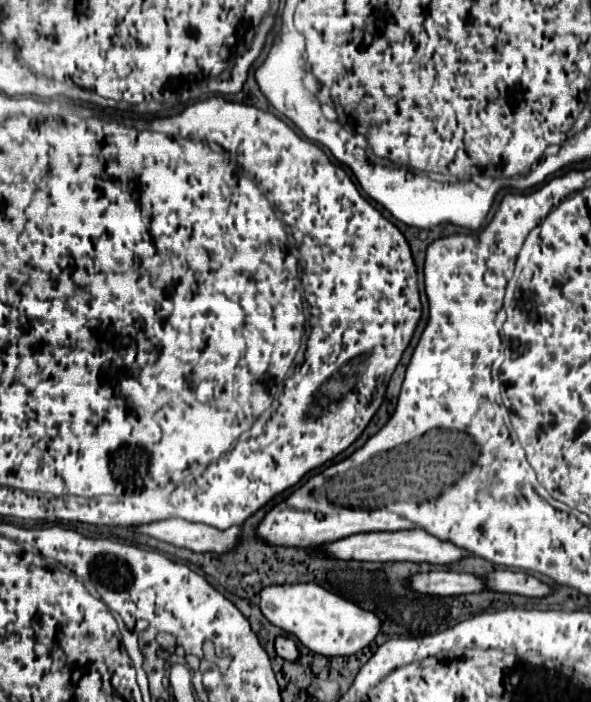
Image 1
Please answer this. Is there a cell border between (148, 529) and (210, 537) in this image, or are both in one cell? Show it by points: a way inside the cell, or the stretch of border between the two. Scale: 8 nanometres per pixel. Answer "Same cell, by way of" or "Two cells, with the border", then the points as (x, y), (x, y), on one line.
Same cell, by way of (208, 533)

